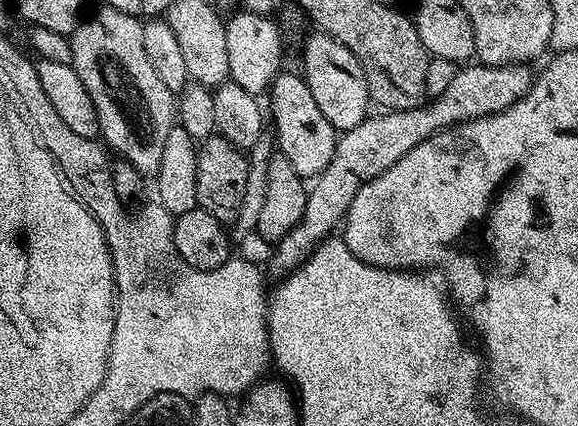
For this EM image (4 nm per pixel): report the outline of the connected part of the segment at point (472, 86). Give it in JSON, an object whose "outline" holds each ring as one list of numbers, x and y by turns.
{"outline":[[510,63,504,67,471,66,460,66,453,81,430,100,431,104,428,102,413,109,379,113,383,115,372,114,363,119,361,125,342,132,336,138,333,161,329,161,327,168,315,176,310,184,301,221,279,242,270,256,269,262,277,270,290,273,309,258,316,246,334,232,331,230,335,226,336,230,346,220,347,210,353,205,353,197,357,197,357,189,373,181,373,177,385,173,385,169,397,165,397,161,401,161,409,149,421,145,421,141,446,127,456,127,458,123,468,123,482,115,496,115,516,103,533,82,532,68,521,63]]}

